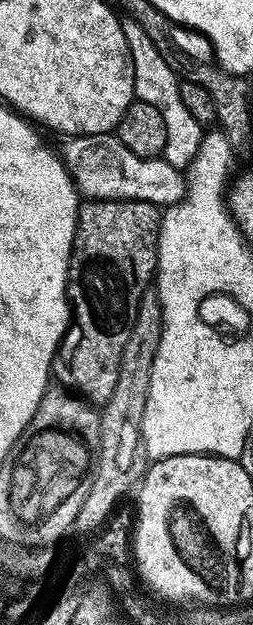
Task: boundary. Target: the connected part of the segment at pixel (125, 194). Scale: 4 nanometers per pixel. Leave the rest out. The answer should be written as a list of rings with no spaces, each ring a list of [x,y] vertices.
[[[115,132],[81,137],[65,136],[58,152],[79,196],[94,201],[145,201],[157,207],[176,205],[184,200],[186,177],[160,157],[139,157],[122,143]]]

